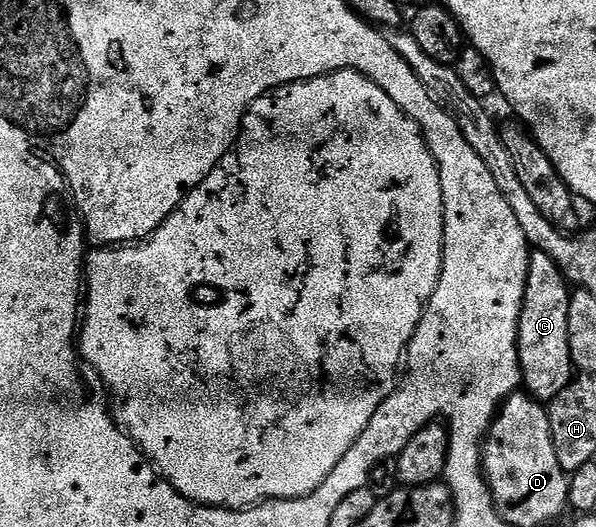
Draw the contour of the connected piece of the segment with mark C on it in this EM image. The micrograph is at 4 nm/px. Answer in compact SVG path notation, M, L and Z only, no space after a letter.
M536 249L529 260L529 276L519 317L519 372L522 385L540 400L553 400L565 392L573 377L569 352L571 295L561 268L557 268L555 261L545 251Z

